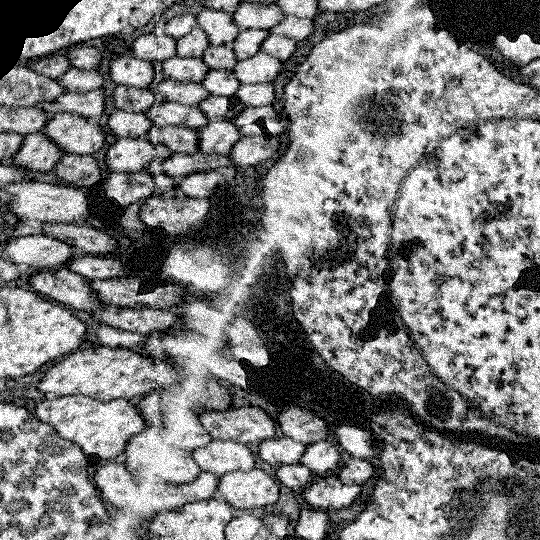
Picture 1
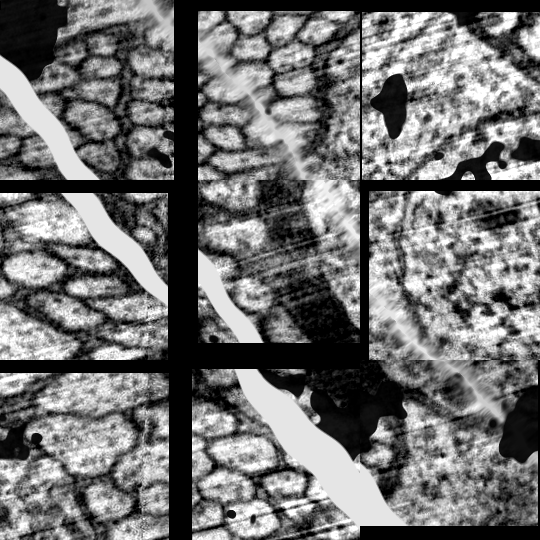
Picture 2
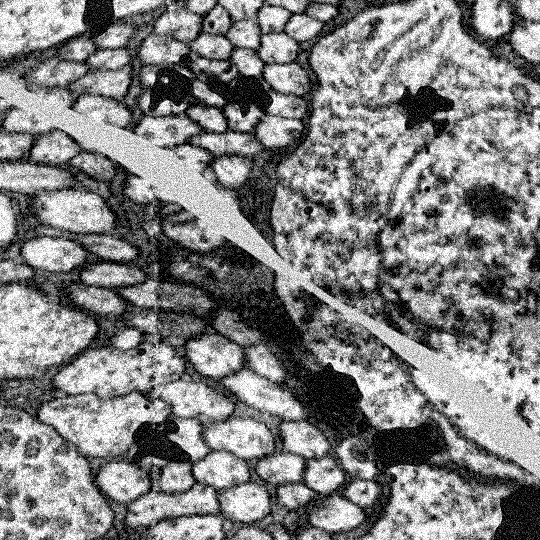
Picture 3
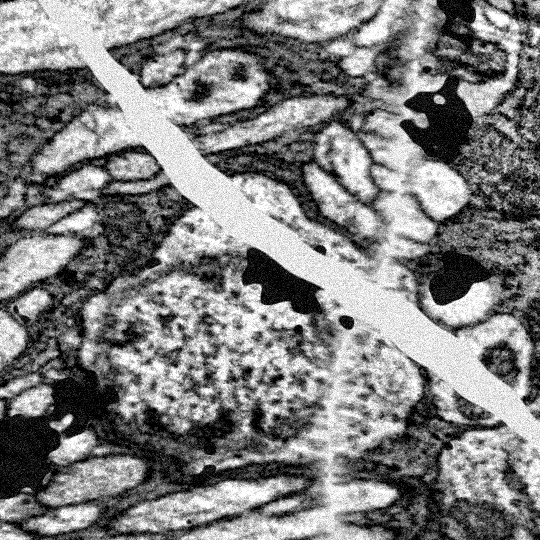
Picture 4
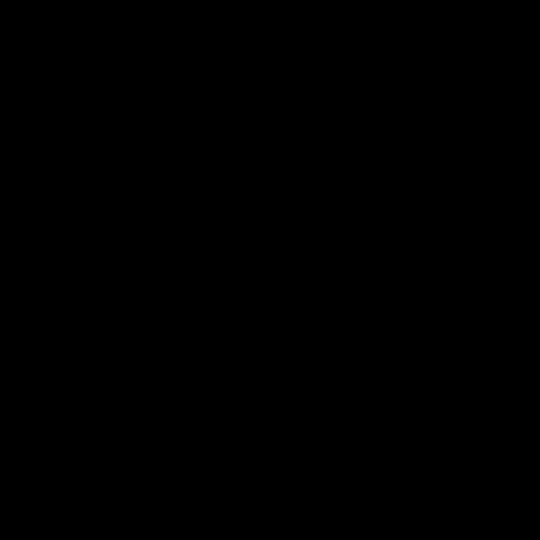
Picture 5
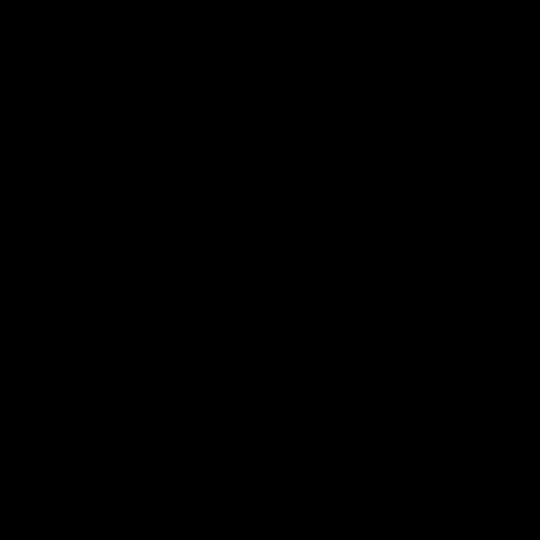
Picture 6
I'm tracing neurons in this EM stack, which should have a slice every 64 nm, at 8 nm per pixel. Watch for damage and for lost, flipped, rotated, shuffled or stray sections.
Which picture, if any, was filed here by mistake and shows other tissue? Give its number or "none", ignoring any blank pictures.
4

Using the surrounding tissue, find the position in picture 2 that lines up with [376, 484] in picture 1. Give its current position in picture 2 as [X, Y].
[388, 469]

